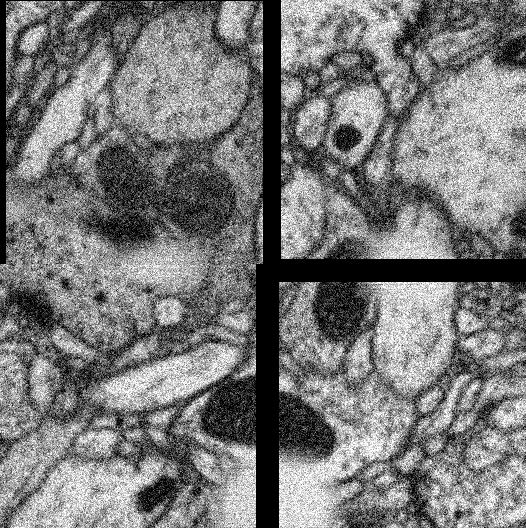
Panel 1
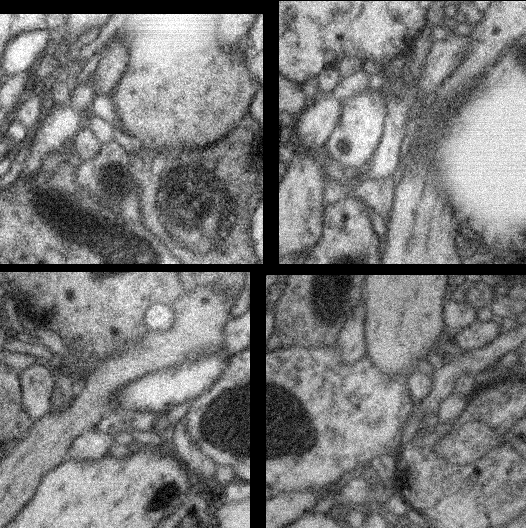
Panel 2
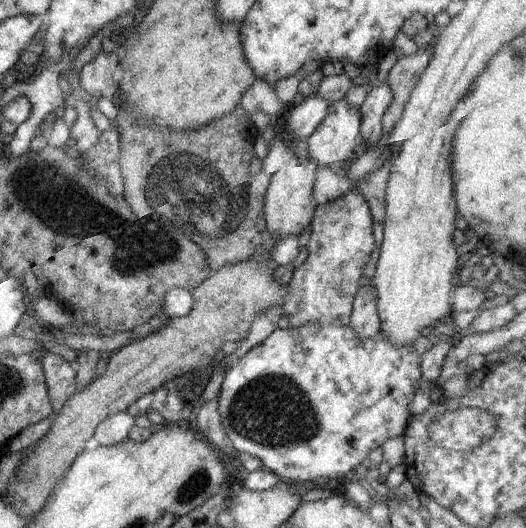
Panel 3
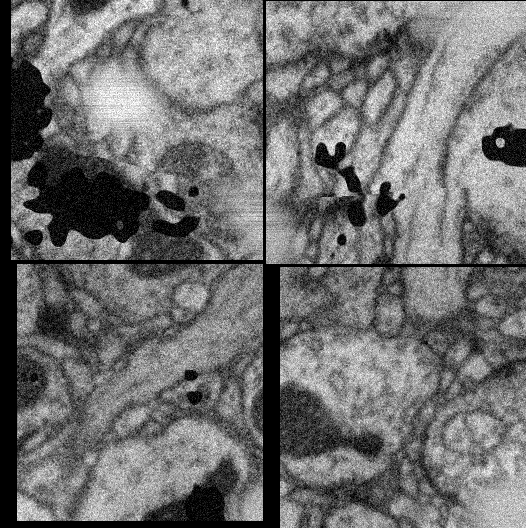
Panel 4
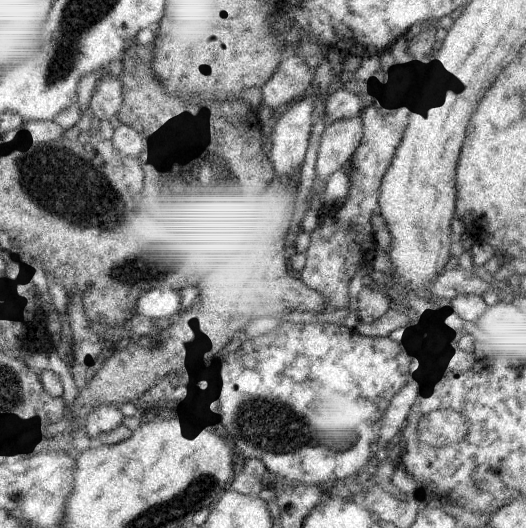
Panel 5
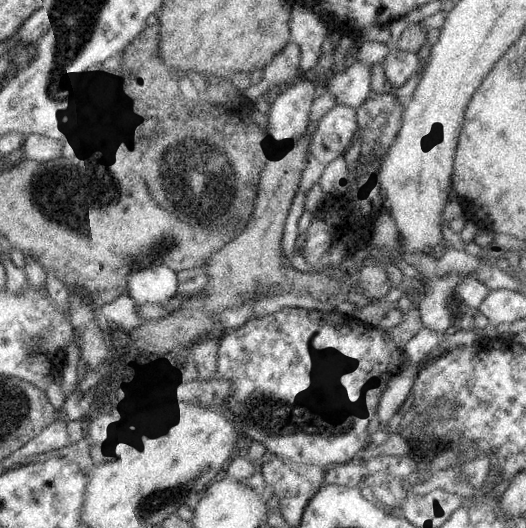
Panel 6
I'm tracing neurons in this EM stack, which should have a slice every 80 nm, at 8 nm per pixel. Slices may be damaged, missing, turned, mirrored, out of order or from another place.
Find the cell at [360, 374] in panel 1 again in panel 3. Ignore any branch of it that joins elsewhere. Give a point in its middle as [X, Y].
[365, 321]

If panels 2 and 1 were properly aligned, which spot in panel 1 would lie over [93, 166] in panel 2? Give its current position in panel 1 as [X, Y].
[98, 152]

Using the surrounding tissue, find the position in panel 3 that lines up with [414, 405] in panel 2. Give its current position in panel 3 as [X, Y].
[420, 391]

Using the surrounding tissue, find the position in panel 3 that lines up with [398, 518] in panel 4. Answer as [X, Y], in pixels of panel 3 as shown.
[380, 511]

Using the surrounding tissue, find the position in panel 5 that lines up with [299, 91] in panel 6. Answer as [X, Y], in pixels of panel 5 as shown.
[302, 106]

